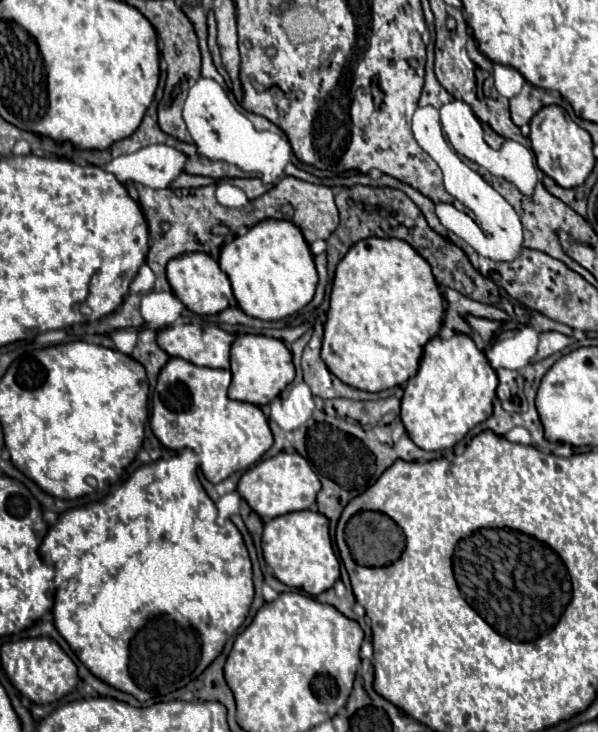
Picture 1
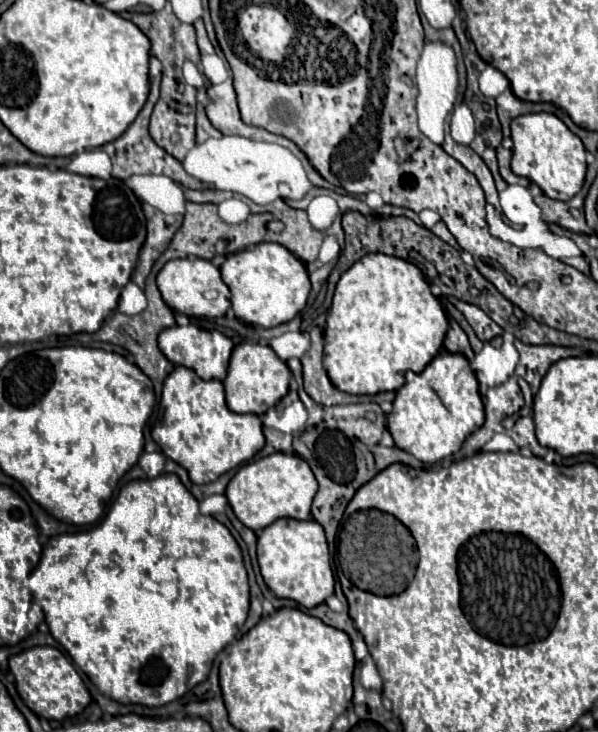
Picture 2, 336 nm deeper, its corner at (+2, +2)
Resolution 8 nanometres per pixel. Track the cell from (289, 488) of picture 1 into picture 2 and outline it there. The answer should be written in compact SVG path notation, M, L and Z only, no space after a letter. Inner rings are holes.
M278 452L244 464L230 480L226 498L238 520L256 532L270 526L278 518L306 520L310 516L310 506L316 490L318 484L308 462L298 454Z

